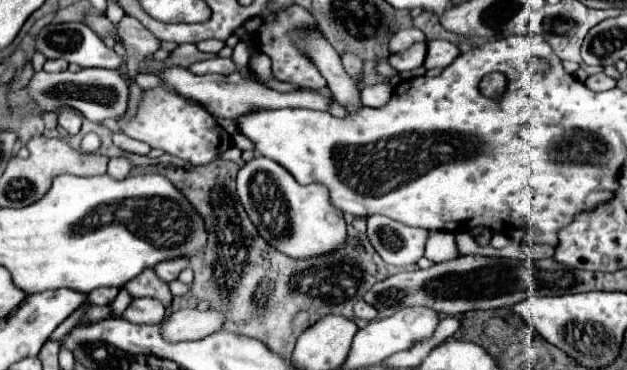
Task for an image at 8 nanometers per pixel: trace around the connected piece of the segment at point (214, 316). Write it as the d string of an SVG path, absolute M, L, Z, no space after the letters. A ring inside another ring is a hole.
M182 309L172 313L164 323L160 323L160 333L170 343L204 339L222 327L222 319L224 317L218 311Z

